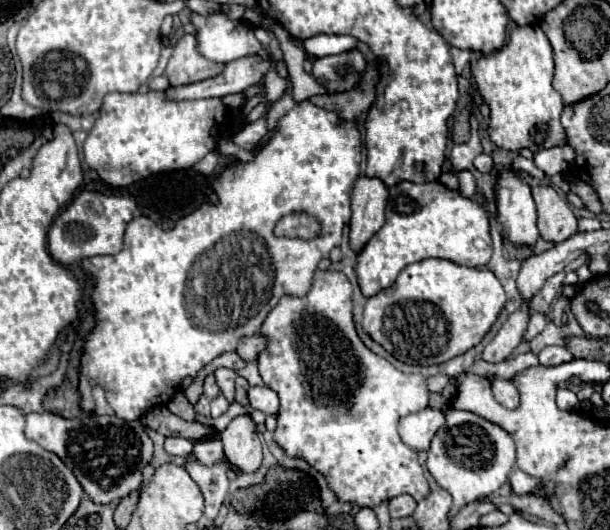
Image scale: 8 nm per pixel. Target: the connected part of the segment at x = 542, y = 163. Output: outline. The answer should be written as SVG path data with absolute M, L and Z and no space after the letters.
M557 146L557 148L549 148L549 150L539 150L533 156L533 162L539 170L543 170L547 176L565 172L569 168L569 164L573 164L575 152L571 146Z

